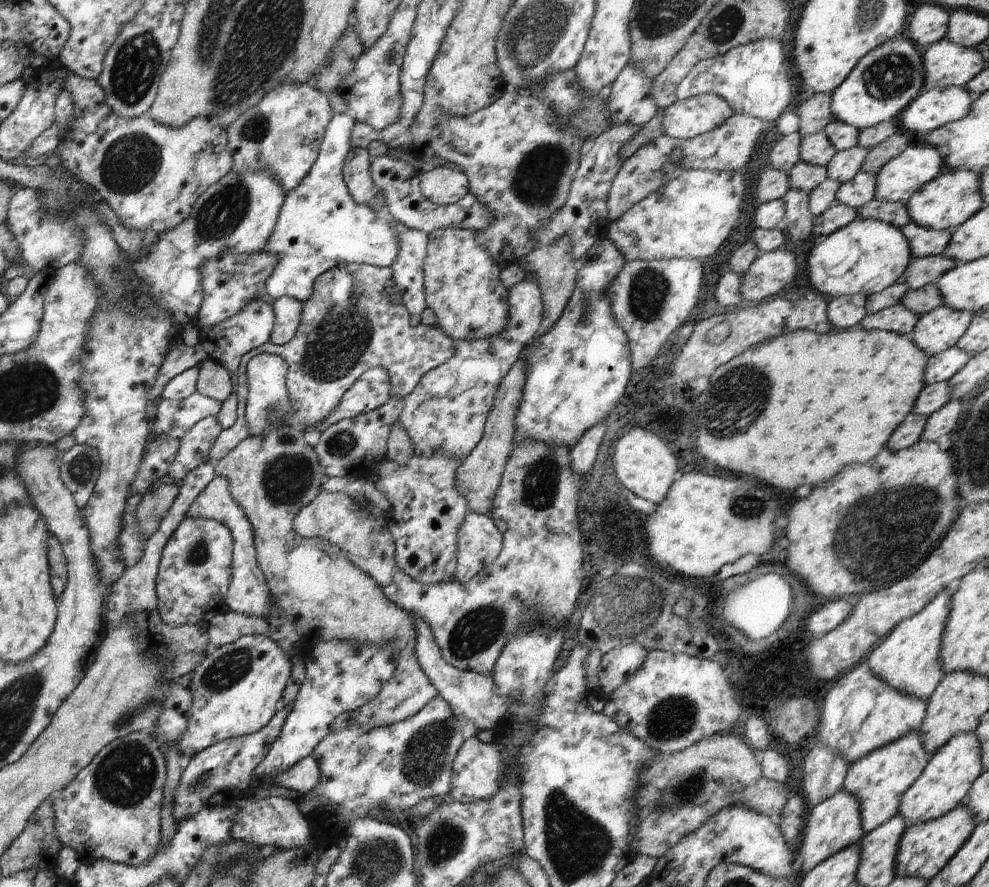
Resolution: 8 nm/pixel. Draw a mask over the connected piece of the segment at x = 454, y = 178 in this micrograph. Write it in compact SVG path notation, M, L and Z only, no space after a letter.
M445 165L419 173L421 193L435 205L456 204L468 194L468 186L469 182L464 173Z

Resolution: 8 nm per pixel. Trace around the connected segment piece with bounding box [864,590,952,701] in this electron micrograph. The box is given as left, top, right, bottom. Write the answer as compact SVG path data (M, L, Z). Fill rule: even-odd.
M944 590L944 592L940 592L940 594L938 594L938 596L936 596L936 598L934 598L934 600L932 600L932 602L930 602L924 608L924 610L918 612L911 618L902 620L884 639L879 642L879 644L872 651L869 652L869 655L864 660L865 662L868 662L868 667L872 668L872 672L874 672L874 674L876 674L880 680L884 680L886 684L889 684L892 688L898 689L901 693L908 693L909 695L912 695L913 697L919 698L923 701L925 699L927 700L934 690L936 690L938 683L942 681L942 678L944 678L945 675L944 668L940 666L940 644L942 644L944 626L946 626L946 622L948 622L948 616L950 616L950 604L952 604L952 597L950 603L950 592L948 592L948 590Z

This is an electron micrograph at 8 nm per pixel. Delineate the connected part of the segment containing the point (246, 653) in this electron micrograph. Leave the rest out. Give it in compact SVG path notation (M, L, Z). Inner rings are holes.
M244 635L236 642L209 651L205 659L193 670L191 678L192 706L186 730L178 742L179 752L190 760L195 754L232 737L241 737L258 732L267 726L281 705L285 686L291 675L290 657L266 635Z

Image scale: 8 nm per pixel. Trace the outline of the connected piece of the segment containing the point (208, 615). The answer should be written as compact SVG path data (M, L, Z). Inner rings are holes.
M185 517L164 546L156 575L155 591L160 620L170 626L209 622L216 614L228 612L228 596L233 563L233 540L225 524L214 519Z

